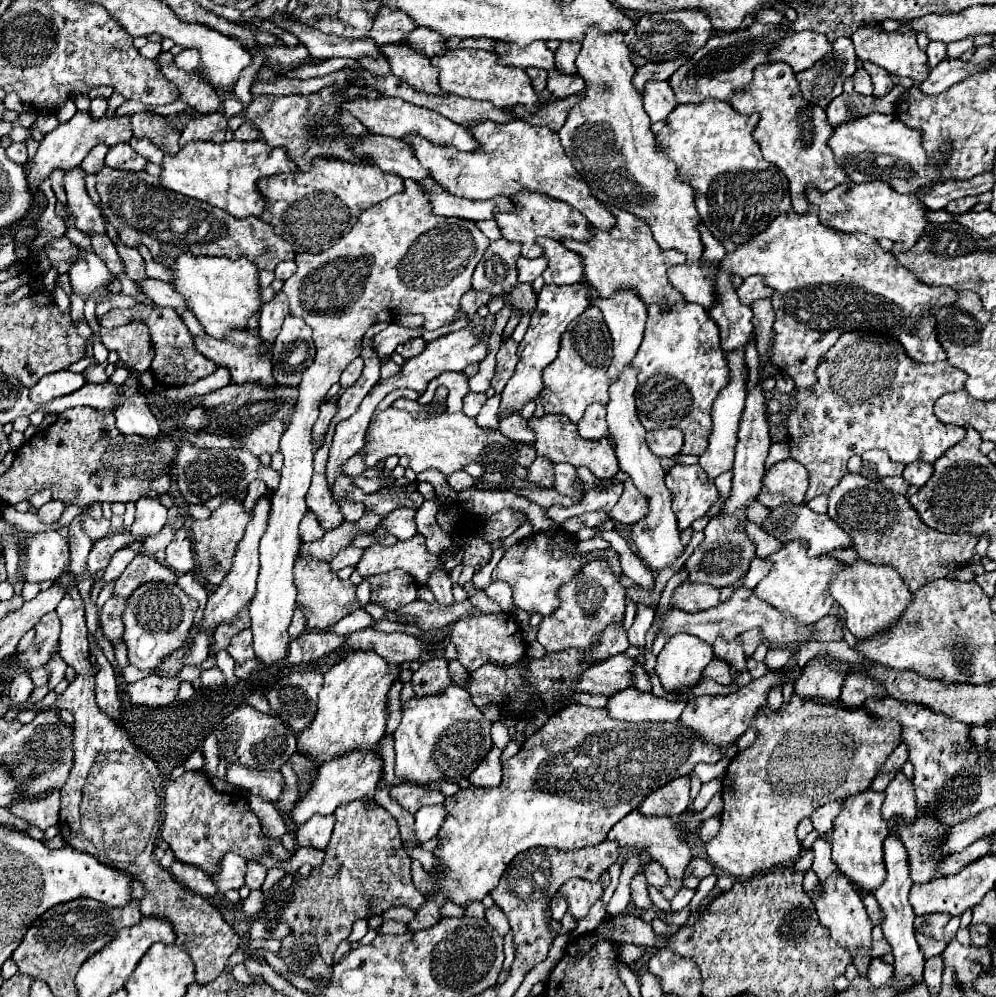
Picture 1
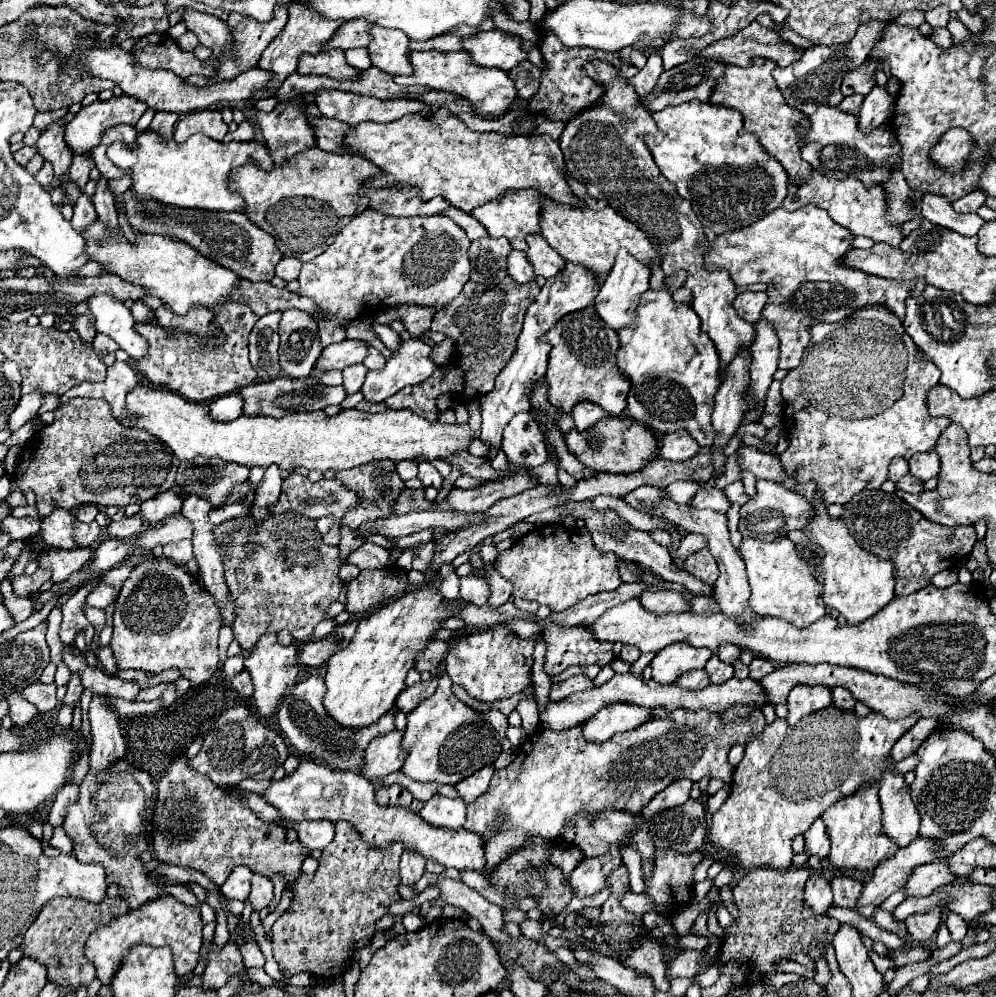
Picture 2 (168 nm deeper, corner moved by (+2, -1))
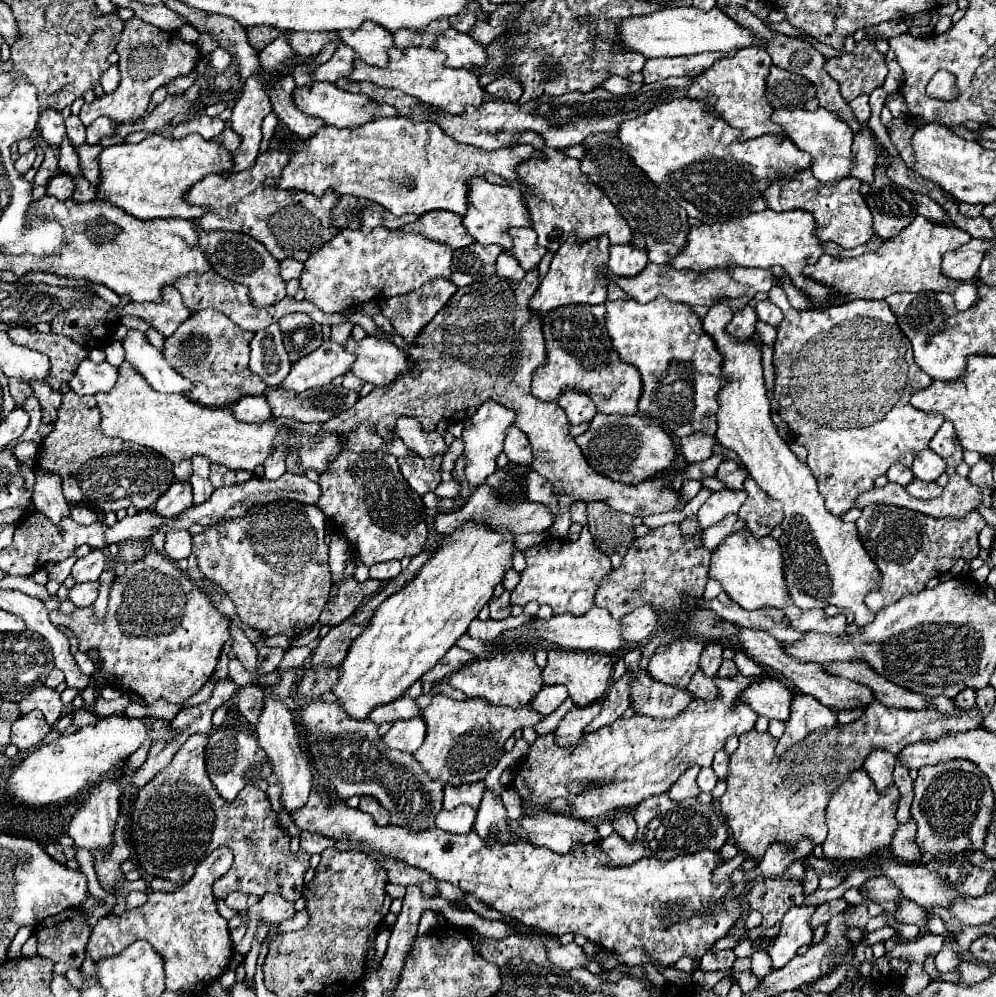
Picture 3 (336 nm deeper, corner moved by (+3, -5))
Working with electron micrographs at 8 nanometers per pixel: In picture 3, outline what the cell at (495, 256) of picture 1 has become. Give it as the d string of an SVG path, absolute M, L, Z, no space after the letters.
M474 242L466 248L454 250L456 272L452 272L452 282L456 286L468 286L472 282L482 282L496 274L496 258L502 254L502 246L484 246Z

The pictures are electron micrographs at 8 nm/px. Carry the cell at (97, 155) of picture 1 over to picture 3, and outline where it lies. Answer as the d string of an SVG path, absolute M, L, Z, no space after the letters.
M56 174L56 176L48 182L48 186L46 186L48 196L56 196L58 200L68 200L68 198L72 196L74 188L76 188L74 178L68 176L68 174Z

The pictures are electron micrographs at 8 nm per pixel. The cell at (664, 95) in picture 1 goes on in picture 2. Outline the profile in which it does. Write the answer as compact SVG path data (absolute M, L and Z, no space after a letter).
M653 54L653 56L649 56L645 68L643 68L637 76L629 78L627 82L629 82L629 84L635 88L635 92L643 98L643 96L647 96L647 94L653 90L653 86L657 84L661 72L663 72L661 56L659 56L659 54Z

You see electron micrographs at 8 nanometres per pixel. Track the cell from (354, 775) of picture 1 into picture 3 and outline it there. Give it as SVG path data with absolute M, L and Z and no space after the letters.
M414 716L410 720L398 720L392 724L392 728L382 736L382 744L392 750L414 754L426 736L426 726L422 722L422 716Z

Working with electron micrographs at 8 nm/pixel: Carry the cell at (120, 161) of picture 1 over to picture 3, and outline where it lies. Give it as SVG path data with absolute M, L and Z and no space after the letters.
M98 118L98 120L94 120L88 128L86 128L86 140L88 140L88 144L98 144L98 140L100 138L104 138L104 136L112 136L114 132L116 132L116 124L112 122L112 120L108 120L108 118Z

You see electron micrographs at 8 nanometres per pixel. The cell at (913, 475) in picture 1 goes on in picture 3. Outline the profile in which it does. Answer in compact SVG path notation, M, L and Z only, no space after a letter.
M932 450L920 452L920 454L916 456L914 464L912 464L914 476L920 478L920 480L926 480L926 482L936 480L940 474L944 474L944 470L946 470L944 460L942 460L936 452L932 452Z

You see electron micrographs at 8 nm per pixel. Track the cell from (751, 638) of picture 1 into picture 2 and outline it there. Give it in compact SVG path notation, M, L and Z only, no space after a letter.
M721 644L721 648L717 648L719 660L727 662L727 664L733 664L735 660L739 660L739 652L741 652L741 648L735 644Z

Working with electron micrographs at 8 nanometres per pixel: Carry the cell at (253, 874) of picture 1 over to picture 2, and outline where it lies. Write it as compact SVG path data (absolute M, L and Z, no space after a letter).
M255 874L253 876L253 884L251 884L251 894L249 894L249 902L251 908L261 912L263 908L267 908L273 902L275 894L273 894L273 882L265 876Z

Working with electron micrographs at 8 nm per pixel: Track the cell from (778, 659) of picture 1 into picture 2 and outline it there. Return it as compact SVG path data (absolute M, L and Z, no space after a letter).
M757 656L757 658L749 664L749 678L761 680L761 676L767 676L767 674L773 672L773 670L775 670L775 666L773 666L769 660Z

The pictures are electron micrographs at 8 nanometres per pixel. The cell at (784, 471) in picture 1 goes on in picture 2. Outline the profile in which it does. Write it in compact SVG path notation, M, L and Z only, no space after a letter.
M745 446L737 450L737 462L741 466L741 482L745 486L747 496L755 496L755 482L757 480L773 480L781 482L783 480L783 466L777 456L759 452L753 446Z

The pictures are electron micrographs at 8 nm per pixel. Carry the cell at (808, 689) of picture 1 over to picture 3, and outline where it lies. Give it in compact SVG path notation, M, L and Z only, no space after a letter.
M796 694L776 754L782 754L788 746L802 740L808 732L816 728L830 728L834 724L836 724L836 714L830 708L826 708L824 704L820 704L816 698L808 694Z

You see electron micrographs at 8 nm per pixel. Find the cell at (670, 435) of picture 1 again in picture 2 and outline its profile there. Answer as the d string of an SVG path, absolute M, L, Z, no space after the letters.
M677 430L677 432L665 434L657 456L665 460L673 460L673 462L685 462L693 458L699 450L701 450L699 444L689 436L689 432Z

